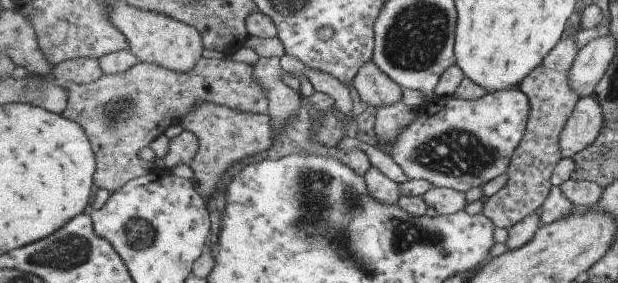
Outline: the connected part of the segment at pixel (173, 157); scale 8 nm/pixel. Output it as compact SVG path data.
M189 130L182 131L178 136L169 139L167 154L163 158L155 158L153 163L159 167L173 169L177 165L190 166L199 149L198 137Z

